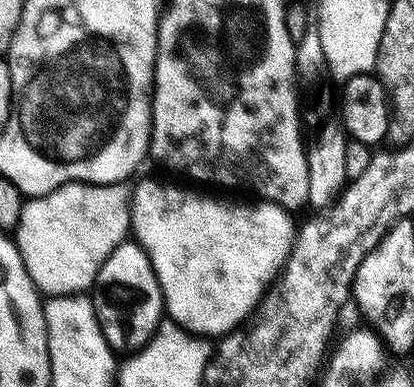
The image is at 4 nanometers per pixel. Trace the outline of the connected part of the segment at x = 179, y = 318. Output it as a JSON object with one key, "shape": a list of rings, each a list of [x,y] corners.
{"shape":[[[145,178],[131,190],[129,199],[129,229],[138,246],[149,257],[151,268],[161,285],[165,300],[164,313],[177,325],[198,336],[224,336],[236,330],[266,297],[269,285],[274,285],[285,261],[293,251],[294,215],[279,204],[264,200],[228,202],[212,198],[173,182]]]}

